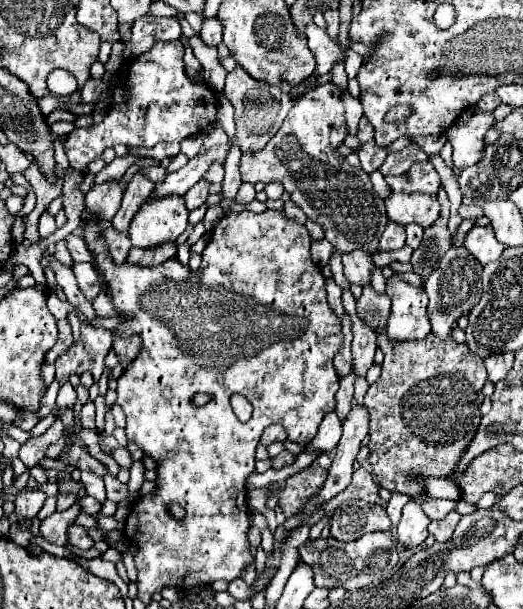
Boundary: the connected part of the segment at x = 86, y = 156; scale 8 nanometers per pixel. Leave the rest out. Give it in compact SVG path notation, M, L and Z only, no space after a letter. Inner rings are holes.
M181 40L155 44L145 56L133 60L129 68L129 94L129 102L111 108L103 122L89 128L75 128L67 134L65 154L75 170L85 172L91 160L99 158L105 148L113 148L115 144L153 148L157 142L181 142L203 132L217 120L219 94L215 90L211 92L203 80L195 82L185 74Z

